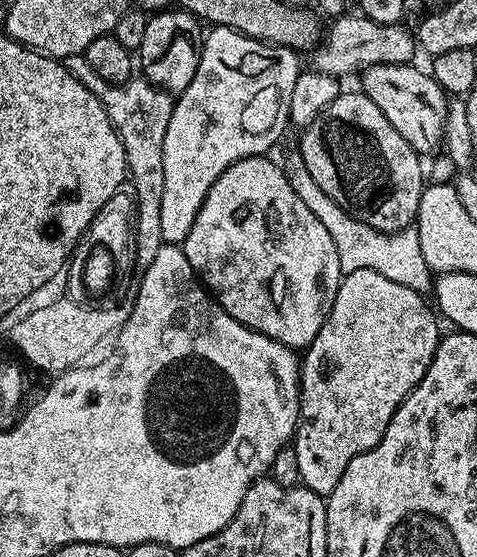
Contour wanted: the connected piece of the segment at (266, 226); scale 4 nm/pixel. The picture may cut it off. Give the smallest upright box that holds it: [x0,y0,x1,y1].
[180,156,344,350]

